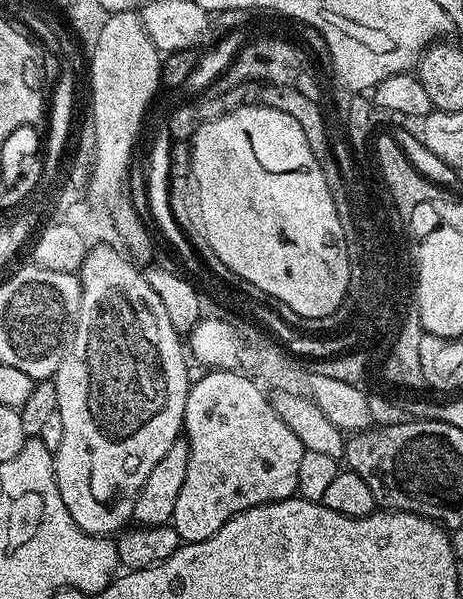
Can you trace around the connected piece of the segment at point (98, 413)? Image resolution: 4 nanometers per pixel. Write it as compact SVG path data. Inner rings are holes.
M93 245L80 265L82 304L76 331L54 376L58 392L56 412L62 416L62 448L54 451L58 492L62 492L66 512L74 516L74 524L82 532L101 536L115 535L133 521L136 497L146 476L181 437L190 385L189 359L182 336L170 324L170 315L158 292L150 288L147 277L139 274L140 270L119 252Z

